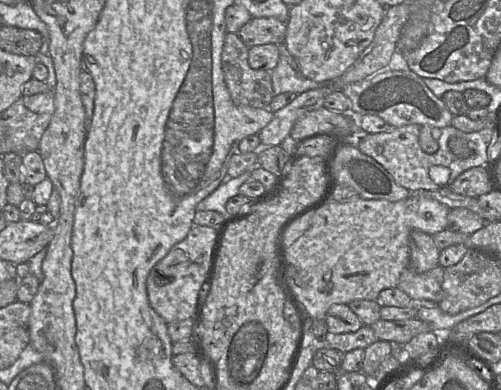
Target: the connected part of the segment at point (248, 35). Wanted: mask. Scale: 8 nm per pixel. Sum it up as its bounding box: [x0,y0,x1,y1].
[238,17,287,46]

